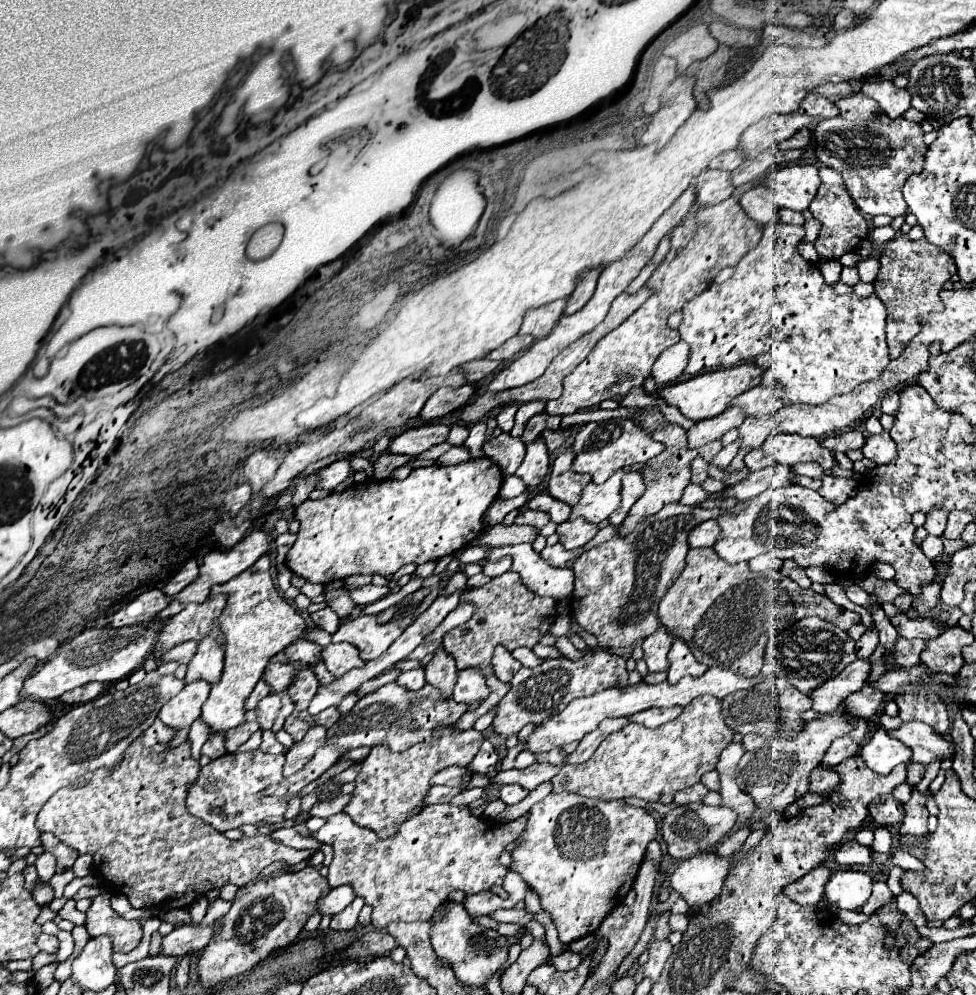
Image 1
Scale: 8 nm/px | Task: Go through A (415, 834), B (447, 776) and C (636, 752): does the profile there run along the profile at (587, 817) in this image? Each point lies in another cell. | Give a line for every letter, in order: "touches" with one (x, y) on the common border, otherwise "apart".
A: touches (524, 827)
B: apart
C: touches (586, 796)

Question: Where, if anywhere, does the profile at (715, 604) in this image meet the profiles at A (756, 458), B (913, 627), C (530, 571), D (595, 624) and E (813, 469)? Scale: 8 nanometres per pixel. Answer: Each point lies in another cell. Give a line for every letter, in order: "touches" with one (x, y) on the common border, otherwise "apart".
A: apart
B: apart
C: apart
D: touches (670, 587)
E: apart

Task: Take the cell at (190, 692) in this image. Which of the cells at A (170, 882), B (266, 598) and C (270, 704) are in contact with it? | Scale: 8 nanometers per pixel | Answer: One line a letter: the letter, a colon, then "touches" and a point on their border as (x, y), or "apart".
A: touches (173, 735)
B: touches (206, 699)
C: apart

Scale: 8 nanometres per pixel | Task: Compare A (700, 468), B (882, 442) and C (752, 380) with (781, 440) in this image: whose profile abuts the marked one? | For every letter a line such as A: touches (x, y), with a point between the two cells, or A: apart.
A: apart
B: apart
C: apart

